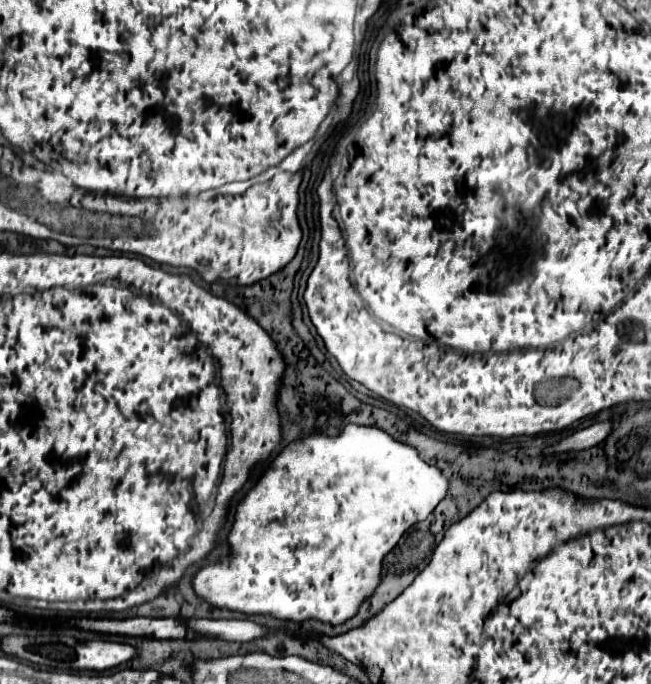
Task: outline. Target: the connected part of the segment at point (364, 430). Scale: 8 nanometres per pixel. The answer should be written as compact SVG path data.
M347 425L345 431L335 437L329 439L325 435L311 435L305 441L295 441L291 445L287 445L279 457L273 461L273 465L263 473L263 477L259 479L259 483L255 485L255 489L239 503L237 507L237 515L235 515L235 523L231 529L231 547L233 547L233 559L229 563L217 563L217 565L207 565L201 571L197 571L197 575L193 577L193 589L199 597L203 597L205 601L209 601L211 605L219 607L219 609L231 609L231 611L241 611L245 615L251 613L269 613L273 617L279 619L287 619L287 621L305 621L305 619L319 619L319 621L327 621L331 625L339 625L345 619L353 617L359 609L359 605L373 593L373 589L379 585L379 573L381 573L381 561L383 557L397 545L397 541L401 539L401 535L415 525L417 521L427 519L427 515L437 507L437 503L447 495L447 479L443 477L443 473L437 467L427 465L413 447L395 441L393 437L389 437L385 431L377 429L377 427L363 427L363 425Z

